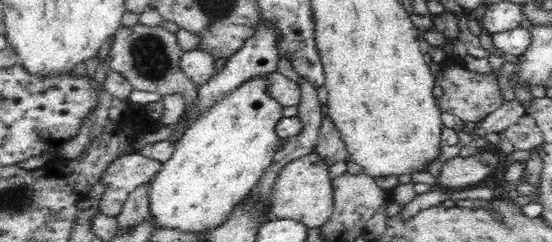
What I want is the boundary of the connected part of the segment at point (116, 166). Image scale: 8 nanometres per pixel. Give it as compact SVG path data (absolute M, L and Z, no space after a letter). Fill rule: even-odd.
M139 152L123 155L113 160L103 172L101 181L105 186L103 197L95 205L100 213L117 218L123 210L128 195L139 184L155 177L163 163L143 157Z

